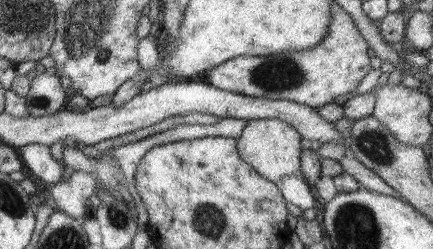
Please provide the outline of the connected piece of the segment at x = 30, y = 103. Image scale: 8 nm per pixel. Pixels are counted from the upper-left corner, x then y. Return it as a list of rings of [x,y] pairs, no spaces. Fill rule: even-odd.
[[[47,73],[36,74],[29,81],[29,90],[24,97],[26,112],[33,117],[49,115],[60,110],[65,100],[59,78]]]

